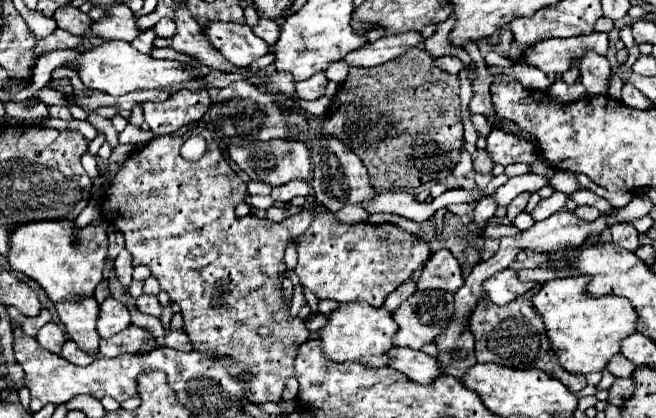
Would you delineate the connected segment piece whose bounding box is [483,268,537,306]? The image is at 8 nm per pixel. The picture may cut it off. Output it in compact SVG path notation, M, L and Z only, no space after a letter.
M507 268L503 272L497 272L495 276L491 276L483 284L483 288L487 290L487 298L497 306L509 304L511 300L515 300L517 296L533 290L535 286L537 286L537 282L521 282L519 274L511 268Z

